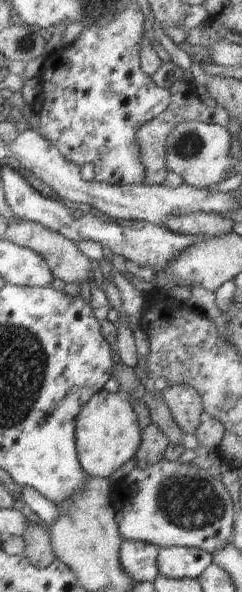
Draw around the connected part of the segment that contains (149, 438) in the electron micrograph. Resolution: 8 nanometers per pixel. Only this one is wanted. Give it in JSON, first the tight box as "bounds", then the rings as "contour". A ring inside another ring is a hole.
{"bounds":[135,423,169,468],"contour":[[[151,423],[142,428],[141,442],[135,453],[136,466],[145,468],[151,464],[157,464],[159,460],[164,458],[166,448],[169,445],[167,436],[156,424]]]}

